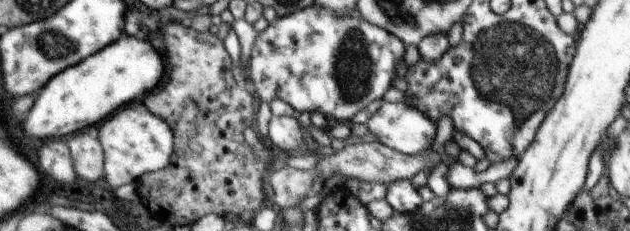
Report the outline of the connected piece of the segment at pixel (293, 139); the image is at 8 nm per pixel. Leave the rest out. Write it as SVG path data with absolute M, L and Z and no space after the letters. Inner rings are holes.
M272 116L269 121L269 139L273 145L285 151L295 151L305 144L300 125L301 122L293 116Z

